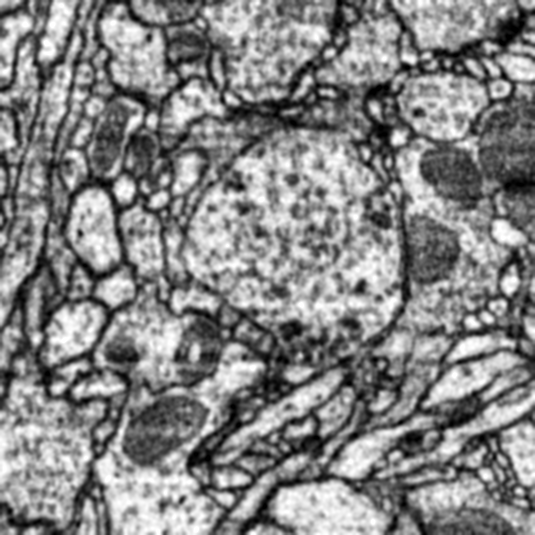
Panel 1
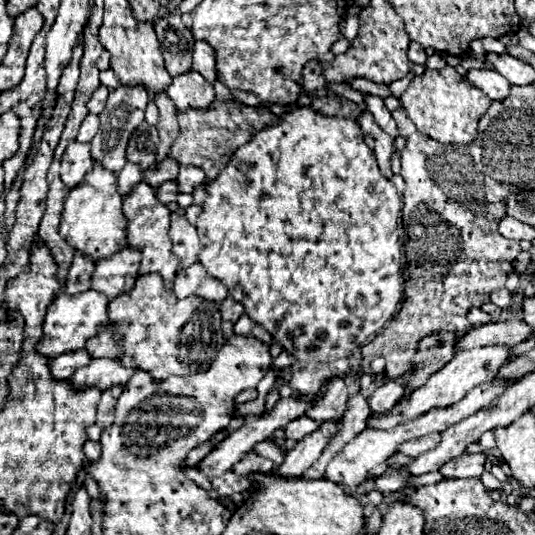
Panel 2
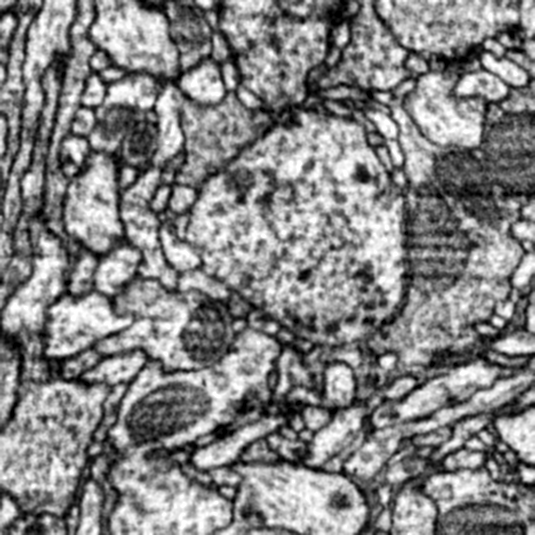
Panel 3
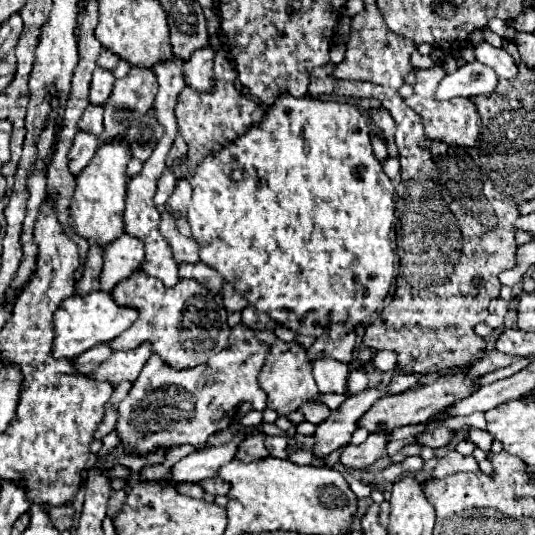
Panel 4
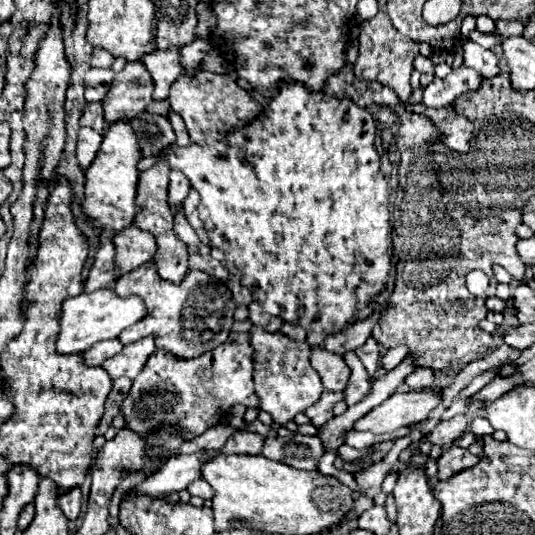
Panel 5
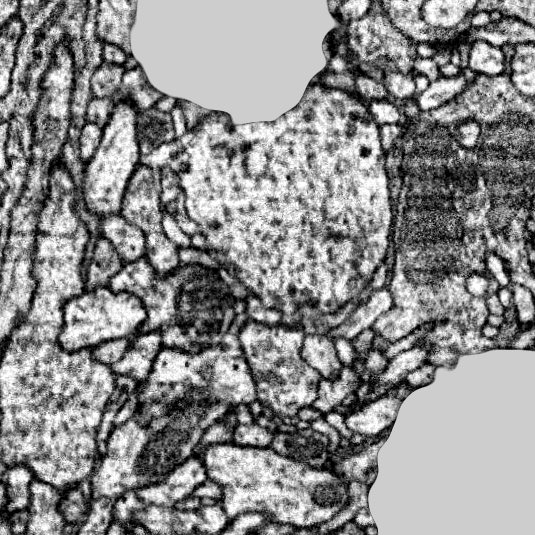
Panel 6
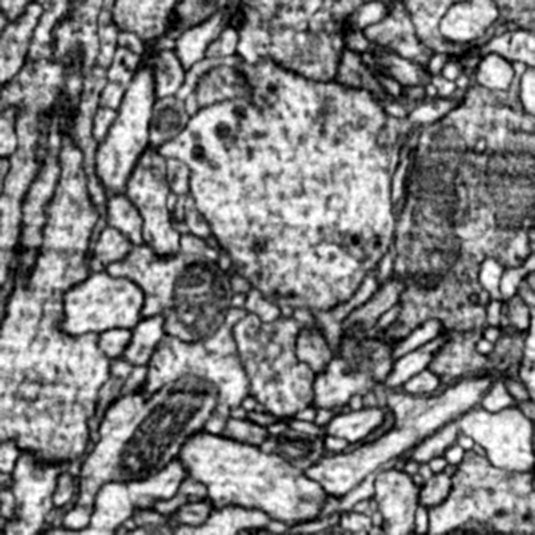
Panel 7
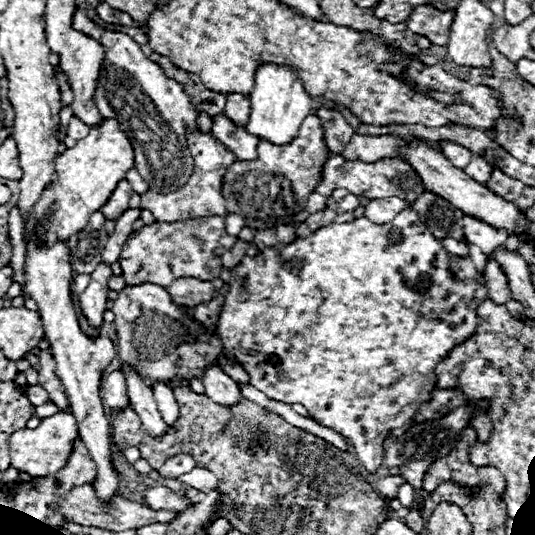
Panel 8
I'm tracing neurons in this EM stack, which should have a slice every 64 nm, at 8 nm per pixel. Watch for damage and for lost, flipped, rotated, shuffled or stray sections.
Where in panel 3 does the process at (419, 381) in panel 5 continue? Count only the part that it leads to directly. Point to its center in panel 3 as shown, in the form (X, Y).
(401, 387)

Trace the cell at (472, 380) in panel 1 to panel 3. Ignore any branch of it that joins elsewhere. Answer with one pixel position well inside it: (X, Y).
(460, 382)

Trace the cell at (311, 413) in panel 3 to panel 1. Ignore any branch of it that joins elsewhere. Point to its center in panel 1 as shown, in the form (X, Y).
(299, 431)

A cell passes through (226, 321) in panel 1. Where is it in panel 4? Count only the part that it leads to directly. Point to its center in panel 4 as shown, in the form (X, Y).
(233, 302)

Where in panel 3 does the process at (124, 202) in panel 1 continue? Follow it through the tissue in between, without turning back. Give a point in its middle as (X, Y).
(127, 174)

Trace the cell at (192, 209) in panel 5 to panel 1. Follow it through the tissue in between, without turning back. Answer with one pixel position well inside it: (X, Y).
(187, 168)

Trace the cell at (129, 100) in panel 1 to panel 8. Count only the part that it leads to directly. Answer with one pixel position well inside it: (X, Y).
(476, 231)

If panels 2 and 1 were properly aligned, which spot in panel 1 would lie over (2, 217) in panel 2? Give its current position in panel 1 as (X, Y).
(8, 217)

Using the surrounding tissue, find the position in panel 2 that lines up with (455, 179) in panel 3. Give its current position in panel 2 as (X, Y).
(451, 177)

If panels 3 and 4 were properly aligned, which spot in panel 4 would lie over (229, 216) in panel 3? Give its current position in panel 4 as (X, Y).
(226, 208)

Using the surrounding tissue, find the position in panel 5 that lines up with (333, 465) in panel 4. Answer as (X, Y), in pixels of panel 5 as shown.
(333, 469)

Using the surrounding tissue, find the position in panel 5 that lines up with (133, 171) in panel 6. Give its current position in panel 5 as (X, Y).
(141, 171)

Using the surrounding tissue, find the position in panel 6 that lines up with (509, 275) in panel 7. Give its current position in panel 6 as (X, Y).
(509, 259)

